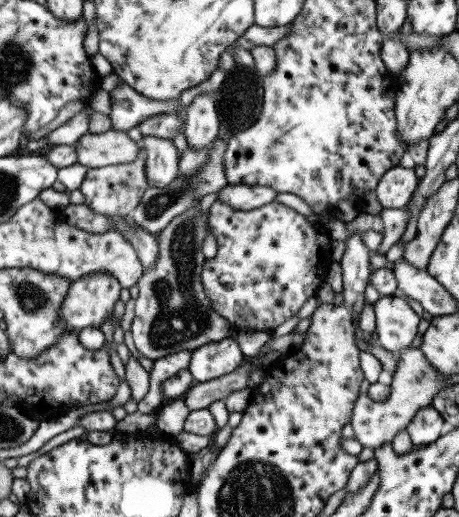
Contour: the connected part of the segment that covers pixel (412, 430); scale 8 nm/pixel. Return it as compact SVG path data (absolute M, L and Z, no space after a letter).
M431 406L422 407L410 417L411 421L405 430L412 445L429 445L434 443L441 435L443 418Z

